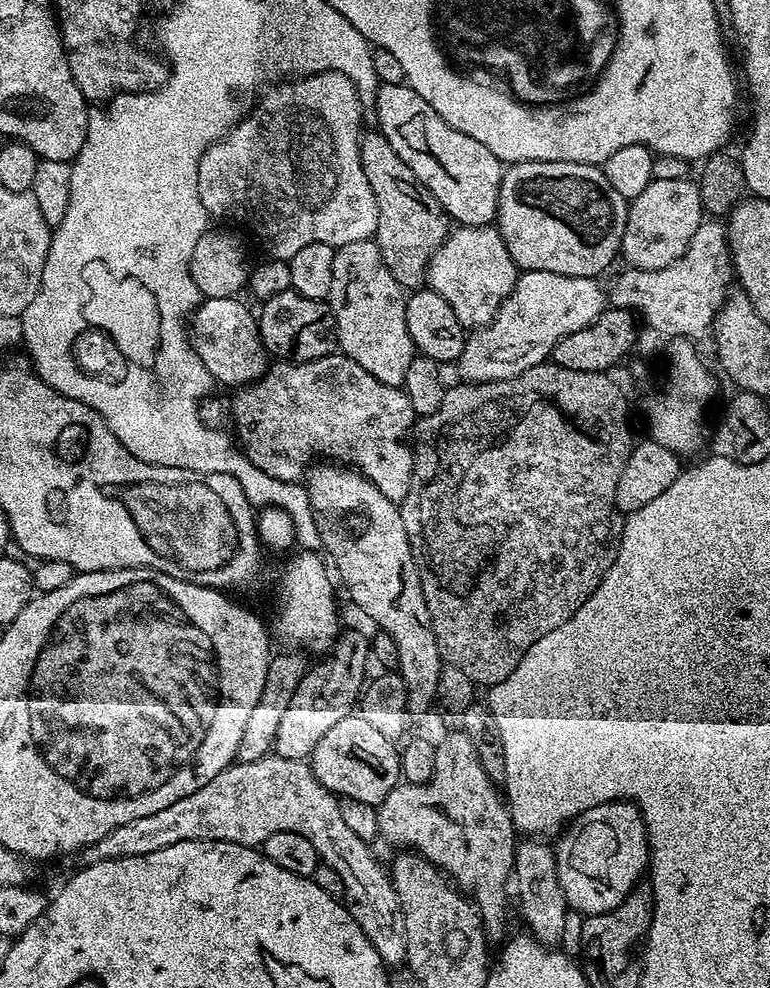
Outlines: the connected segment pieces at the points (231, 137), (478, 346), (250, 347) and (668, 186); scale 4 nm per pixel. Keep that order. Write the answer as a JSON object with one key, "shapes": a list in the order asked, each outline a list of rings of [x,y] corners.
{"shapes":[[[[318,72],[315,76],[296,78],[276,87],[280,86],[281,88],[274,89],[257,106],[256,112],[250,113],[245,120],[243,117],[227,135],[211,144],[206,150],[206,154],[202,154],[202,162],[198,162],[198,194],[202,198],[202,206],[206,206],[209,217],[221,216],[224,220],[241,220],[242,223],[257,228],[261,238],[268,243],[268,248],[272,251],[269,253],[277,260],[288,261],[291,256],[298,254],[298,250],[302,250],[302,246],[310,246],[310,242],[326,242],[333,246],[339,246],[375,237],[379,210],[375,196],[371,192],[371,186],[363,174],[362,162],[359,161],[362,105],[356,87],[350,82],[350,78],[346,78],[340,72]]],[[[523,271],[491,324],[465,339],[463,352],[456,361],[459,377],[467,383],[505,380],[545,363],[558,341],[592,324],[603,312],[606,294],[598,283],[595,277]]],[[[236,296],[226,298],[204,298],[200,307],[190,317],[190,343],[196,350],[196,357],[206,366],[217,385],[229,384],[232,390],[240,390],[249,384],[256,383],[270,367],[269,353],[265,352],[260,340],[260,329],[257,317]]],[[[689,177],[653,179],[650,186],[646,186],[642,194],[629,203],[626,230],[620,243],[622,258],[633,268],[656,270],[666,267],[681,258],[703,221],[704,211],[697,181]]]]}

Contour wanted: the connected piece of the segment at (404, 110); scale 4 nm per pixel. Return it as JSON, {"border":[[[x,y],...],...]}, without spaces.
{"border":[[[407,83],[381,84],[376,92],[374,115],[380,123],[379,132],[457,225],[483,228],[495,221],[504,168],[502,161],[490,154],[482,142],[474,142],[470,134],[454,130]]]}

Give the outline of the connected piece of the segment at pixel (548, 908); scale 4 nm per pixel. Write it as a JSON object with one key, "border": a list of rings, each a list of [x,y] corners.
{"border":[[[524,838],[516,845],[516,862],[514,865],[514,896],[520,899],[520,912],[528,923],[527,931],[537,944],[556,946],[568,928],[570,909],[566,902],[566,894],[562,894],[562,882],[558,882],[558,866],[553,845],[543,844],[540,838]]]}

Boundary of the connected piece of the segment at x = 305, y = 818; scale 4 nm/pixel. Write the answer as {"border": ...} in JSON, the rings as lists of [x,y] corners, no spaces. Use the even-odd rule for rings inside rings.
{"border":[[[269,754],[258,762],[242,764],[233,762],[222,769],[202,790],[194,790],[194,794],[186,794],[186,798],[178,798],[178,802],[166,806],[166,810],[158,810],[155,814],[146,814],[146,818],[134,818],[134,822],[126,822],[126,826],[118,826],[106,834],[106,838],[98,838],[96,844],[83,849],[78,859],[81,865],[97,864],[103,860],[121,860],[154,854],[154,850],[162,850],[166,846],[174,846],[174,842],[190,842],[191,840],[217,840],[241,844],[247,848],[256,848],[270,838],[270,834],[279,834],[282,830],[294,830],[294,834],[302,834],[314,842],[314,850],[318,850],[321,861],[329,864],[347,885],[346,892],[352,901],[346,907],[351,912],[354,922],[362,926],[362,934],[370,938],[370,946],[378,950],[378,958],[382,958],[385,966],[400,966],[406,961],[406,922],[402,918],[402,906],[398,902],[396,888],[392,884],[389,869],[376,861],[370,844],[346,826],[345,819],[339,810],[339,799],[322,787],[311,767],[303,760],[287,760],[275,754]]]}

